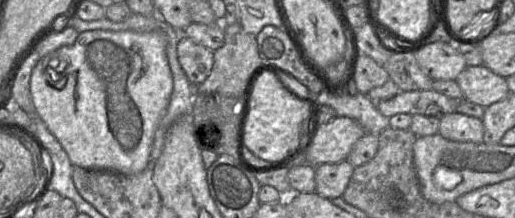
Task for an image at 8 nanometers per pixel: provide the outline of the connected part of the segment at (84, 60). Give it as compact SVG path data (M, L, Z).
M89 30L79 33L76 41L69 46L62 46L41 58L30 77L30 93L34 106L48 130L56 137L66 151L70 162L86 169L100 169L131 175L142 172L151 166L150 151L154 133L165 115L173 91L173 76L166 54L166 36L162 31L136 32Z

